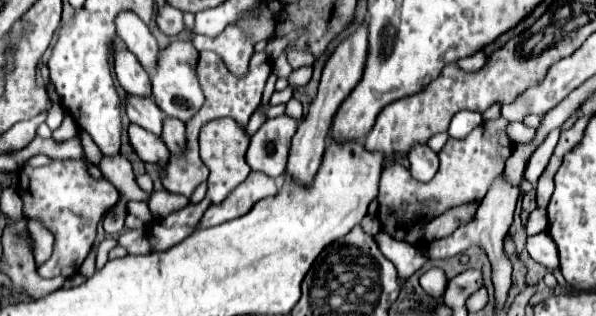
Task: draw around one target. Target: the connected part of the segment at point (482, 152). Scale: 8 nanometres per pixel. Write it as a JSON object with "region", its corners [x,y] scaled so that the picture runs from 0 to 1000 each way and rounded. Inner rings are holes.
{"region":[[[837,367],[831,380],[814,380],[777,443],[753,437],[737,481],[737,544],[723,563],[723,576],[710,589],[700,589],[700,573],[676,522],[661,513],[646,525],[636,576],[636,696],[643,722],[656,728],[663,753],[676,753],[686,772],[706,785],[710,772],[696,766],[703,766],[703,728],[716,696],[770,646],[810,633],[820,582],[847,532],[851,494],[857,494],[857,437],[851,430],[851,392],[854,380]],[[659,709],[666,715],[659,722]]]}

